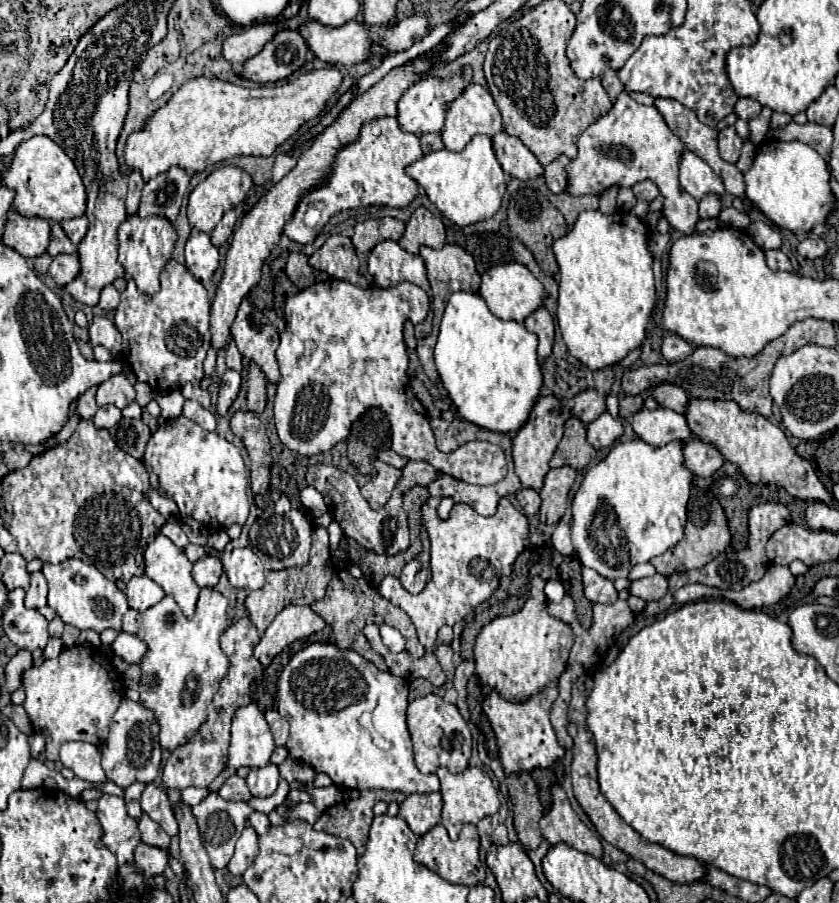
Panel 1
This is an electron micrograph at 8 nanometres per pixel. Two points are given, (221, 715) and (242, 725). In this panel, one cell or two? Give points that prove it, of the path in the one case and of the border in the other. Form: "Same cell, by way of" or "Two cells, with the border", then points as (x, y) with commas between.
Two cells, with the border (208, 788), (208, 785), (224, 771), (228, 764), (231, 724), (236, 711), (240, 707), (249, 705), (251, 702)

